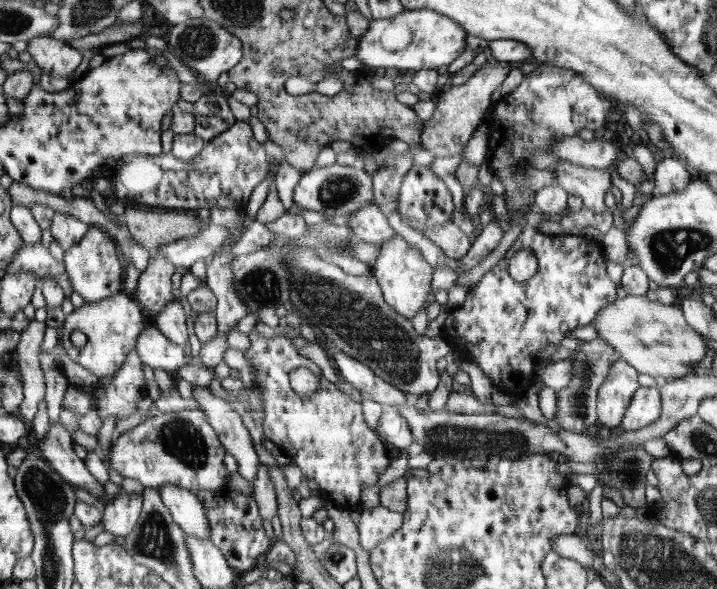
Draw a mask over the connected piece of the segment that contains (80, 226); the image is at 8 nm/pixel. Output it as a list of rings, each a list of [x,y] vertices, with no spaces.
[[[55,212],[52,224],[51,233],[54,241],[58,241],[64,252],[68,251],[72,245],[80,243],[90,228],[90,224],[82,221],[75,216]]]

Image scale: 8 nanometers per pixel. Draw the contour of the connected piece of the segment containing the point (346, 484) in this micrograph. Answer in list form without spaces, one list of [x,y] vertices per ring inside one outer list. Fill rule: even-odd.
[[[254,327],[246,335],[249,338],[249,347],[243,354],[245,354],[249,365],[256,369],[256,386],[260,390],[260,394],[262,394],[264,410],[264,435],[271,442],[281,447],[284,454],[300,468],[306,478],[314,480],[318,484],[323,496],[326,496],[341,507],[356,505],[356,502],[360,502],[362,488],[376,485],[380,480],[380,476],[385,474],[386,468],[390,464],[388,450],[386,450],[382,438],[364,420],[361,404],[354,402],[352,398],[346,398],[346,394],[336,388],[336,383],[328,381],[322,375],[318,365],[312,360],[300,356],[298,350],[292,346],[292,342],[286,338],[286,334],[269,339],[260,335],[260,332]],[[298,367],[309,368],[314,374],[319,376],[321,388],[313,396],[300,396],[292,390],[289,374]]]

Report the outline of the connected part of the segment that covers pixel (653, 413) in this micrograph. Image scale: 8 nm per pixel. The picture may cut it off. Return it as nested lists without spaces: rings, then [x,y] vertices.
[[[655,386],[640,388],[624,411],[621,426],[624,432],[636,431],[652,424],[661,415],[661,392]]]

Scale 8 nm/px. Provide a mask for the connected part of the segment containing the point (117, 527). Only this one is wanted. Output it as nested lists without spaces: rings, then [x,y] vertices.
[[[120,492],[106,504],[101,522],[105,531],[115,536],[128,536],[128,533],[136,527],[144,504],[144,496]]]

